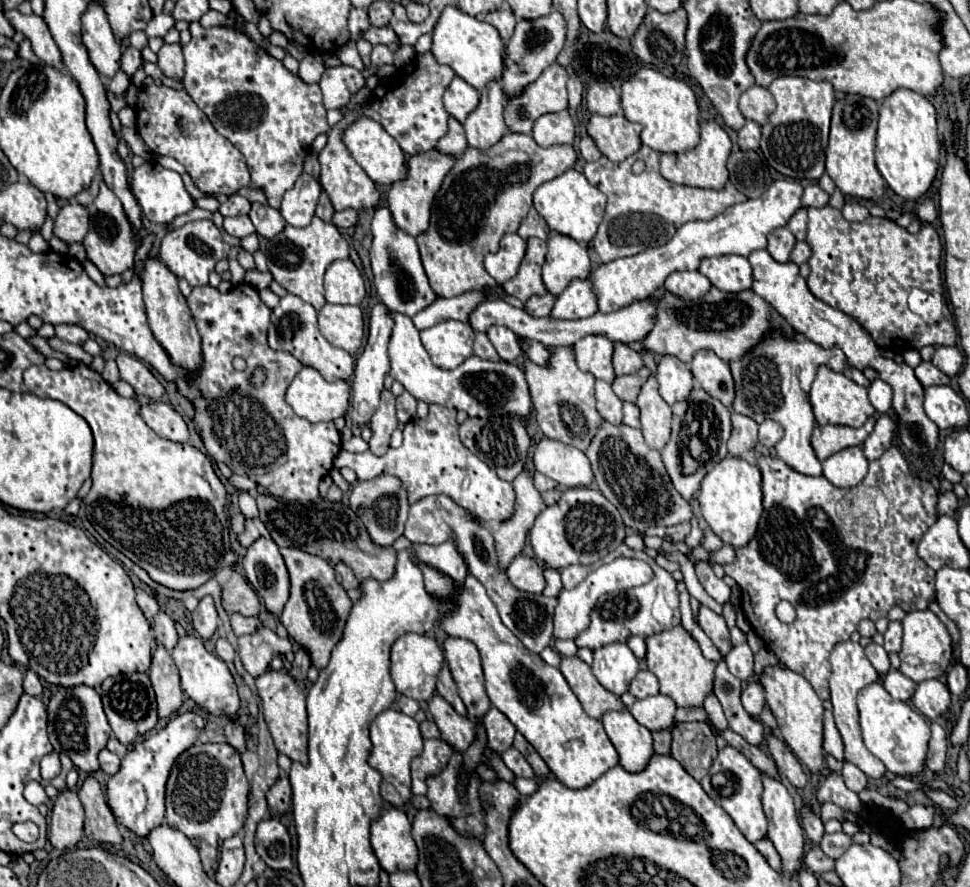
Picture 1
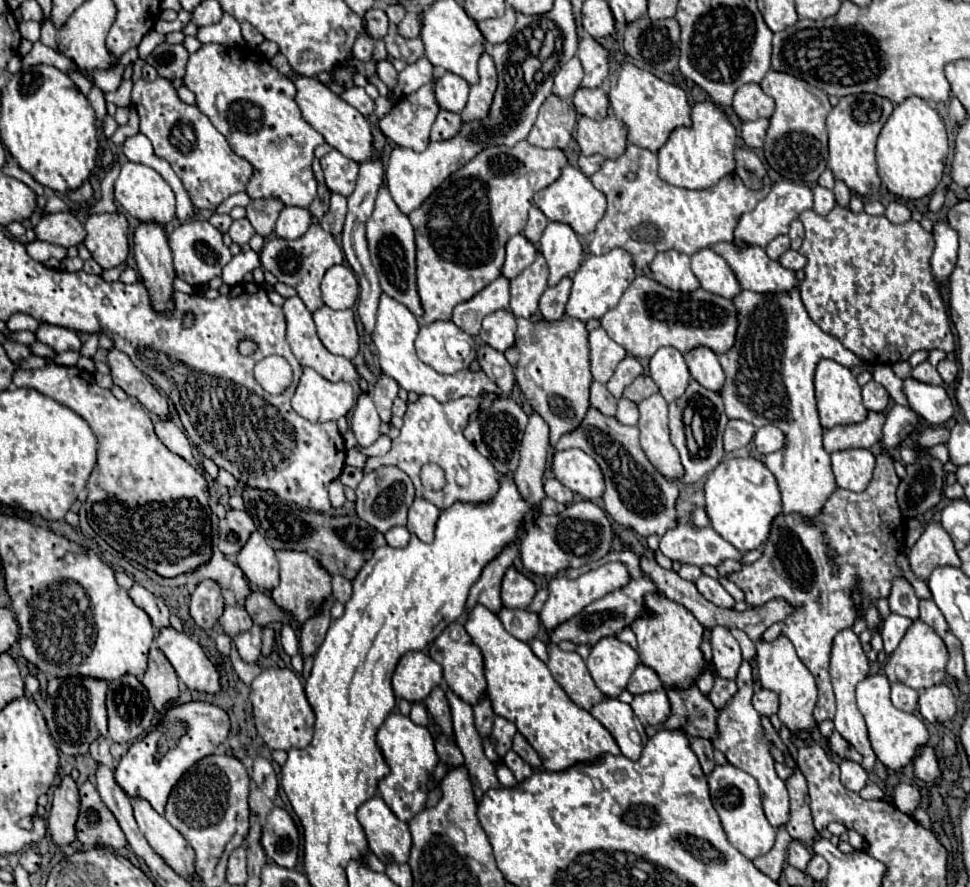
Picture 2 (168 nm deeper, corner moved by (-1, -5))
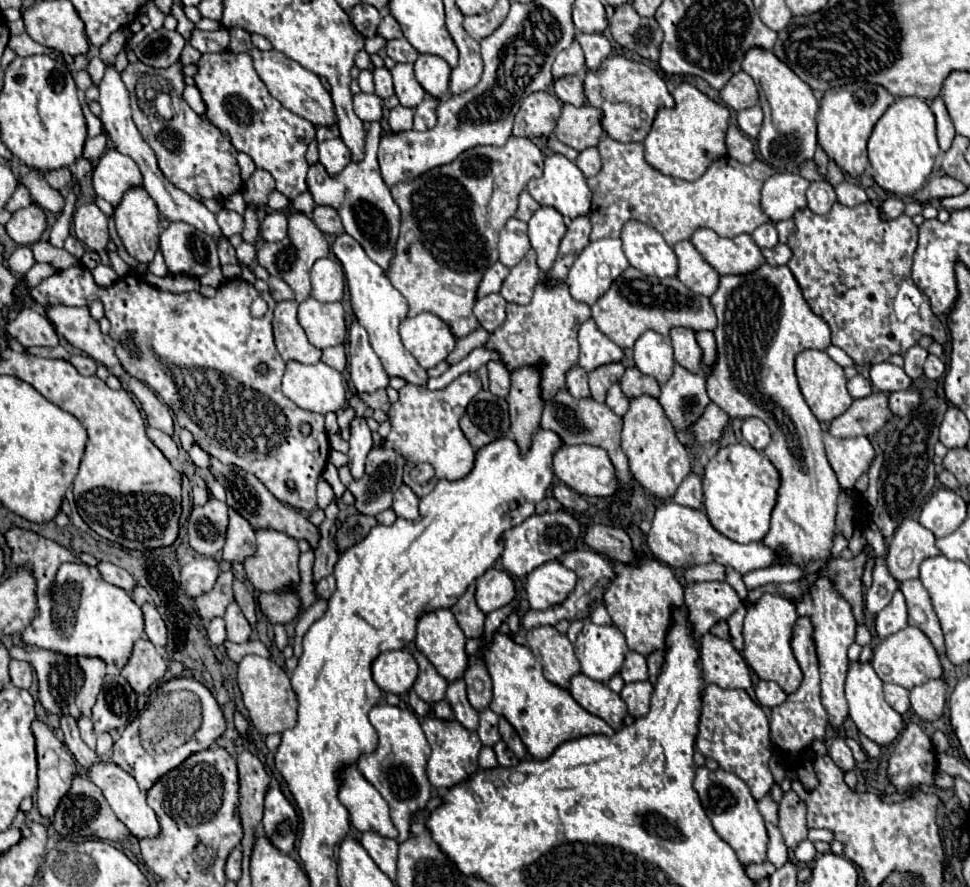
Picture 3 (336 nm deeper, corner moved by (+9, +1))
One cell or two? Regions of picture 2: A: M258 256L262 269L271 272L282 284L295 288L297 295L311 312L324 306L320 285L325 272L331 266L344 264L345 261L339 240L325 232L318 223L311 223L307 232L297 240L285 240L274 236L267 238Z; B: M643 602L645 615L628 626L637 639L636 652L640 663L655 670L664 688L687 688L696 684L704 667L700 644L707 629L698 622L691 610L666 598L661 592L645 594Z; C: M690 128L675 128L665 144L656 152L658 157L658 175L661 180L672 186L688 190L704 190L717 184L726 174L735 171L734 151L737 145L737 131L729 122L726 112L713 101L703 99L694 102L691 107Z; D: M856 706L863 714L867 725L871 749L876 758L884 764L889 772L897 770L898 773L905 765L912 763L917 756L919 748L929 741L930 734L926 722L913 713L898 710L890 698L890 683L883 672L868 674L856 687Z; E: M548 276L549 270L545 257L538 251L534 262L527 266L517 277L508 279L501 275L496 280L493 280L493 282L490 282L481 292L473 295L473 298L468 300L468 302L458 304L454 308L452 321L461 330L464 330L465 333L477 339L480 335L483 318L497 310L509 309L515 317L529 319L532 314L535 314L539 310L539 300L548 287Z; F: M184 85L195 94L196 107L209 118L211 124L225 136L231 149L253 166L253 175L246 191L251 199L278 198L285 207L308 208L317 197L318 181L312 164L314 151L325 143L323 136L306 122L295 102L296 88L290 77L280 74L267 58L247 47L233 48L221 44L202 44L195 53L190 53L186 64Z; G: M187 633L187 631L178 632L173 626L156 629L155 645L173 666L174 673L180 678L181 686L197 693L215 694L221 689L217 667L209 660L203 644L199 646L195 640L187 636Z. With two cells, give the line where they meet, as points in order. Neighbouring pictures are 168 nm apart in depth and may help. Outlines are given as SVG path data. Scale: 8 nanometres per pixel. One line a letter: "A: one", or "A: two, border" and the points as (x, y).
A: one
B: one
C: one
D: one
E: two, border (510, 279), (509, 294), (509, 308)
F: one
G: one

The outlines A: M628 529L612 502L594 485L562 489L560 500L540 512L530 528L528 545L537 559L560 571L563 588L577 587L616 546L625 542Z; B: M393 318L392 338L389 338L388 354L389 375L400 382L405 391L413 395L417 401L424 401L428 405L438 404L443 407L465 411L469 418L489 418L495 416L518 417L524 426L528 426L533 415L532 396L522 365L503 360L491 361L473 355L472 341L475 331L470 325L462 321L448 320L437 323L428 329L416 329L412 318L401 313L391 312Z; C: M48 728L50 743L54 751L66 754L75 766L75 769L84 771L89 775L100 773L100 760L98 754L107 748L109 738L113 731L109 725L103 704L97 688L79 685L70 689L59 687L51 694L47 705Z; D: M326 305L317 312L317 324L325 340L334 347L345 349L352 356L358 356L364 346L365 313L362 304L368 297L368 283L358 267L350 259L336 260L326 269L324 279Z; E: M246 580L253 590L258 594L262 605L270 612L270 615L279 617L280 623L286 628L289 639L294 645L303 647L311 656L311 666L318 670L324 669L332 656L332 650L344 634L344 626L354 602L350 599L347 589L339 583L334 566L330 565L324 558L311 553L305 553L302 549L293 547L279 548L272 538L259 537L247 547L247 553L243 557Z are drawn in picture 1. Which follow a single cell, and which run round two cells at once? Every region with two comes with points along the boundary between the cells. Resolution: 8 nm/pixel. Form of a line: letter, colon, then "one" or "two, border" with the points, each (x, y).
A: two, border (593, 567), (590, 564), (569, 564), (560, 571)
B: two, border (419, 332), (421, 344), (427, 355), (441, 368), (454, 368), (465, 358), (472, 355)
C: one
D: two, border (327, 302), (344, 304), (360, 306)
E: two, border (279, 548), (287, 568), (289, 584), (288, 597), (283, 604), (279, 617)

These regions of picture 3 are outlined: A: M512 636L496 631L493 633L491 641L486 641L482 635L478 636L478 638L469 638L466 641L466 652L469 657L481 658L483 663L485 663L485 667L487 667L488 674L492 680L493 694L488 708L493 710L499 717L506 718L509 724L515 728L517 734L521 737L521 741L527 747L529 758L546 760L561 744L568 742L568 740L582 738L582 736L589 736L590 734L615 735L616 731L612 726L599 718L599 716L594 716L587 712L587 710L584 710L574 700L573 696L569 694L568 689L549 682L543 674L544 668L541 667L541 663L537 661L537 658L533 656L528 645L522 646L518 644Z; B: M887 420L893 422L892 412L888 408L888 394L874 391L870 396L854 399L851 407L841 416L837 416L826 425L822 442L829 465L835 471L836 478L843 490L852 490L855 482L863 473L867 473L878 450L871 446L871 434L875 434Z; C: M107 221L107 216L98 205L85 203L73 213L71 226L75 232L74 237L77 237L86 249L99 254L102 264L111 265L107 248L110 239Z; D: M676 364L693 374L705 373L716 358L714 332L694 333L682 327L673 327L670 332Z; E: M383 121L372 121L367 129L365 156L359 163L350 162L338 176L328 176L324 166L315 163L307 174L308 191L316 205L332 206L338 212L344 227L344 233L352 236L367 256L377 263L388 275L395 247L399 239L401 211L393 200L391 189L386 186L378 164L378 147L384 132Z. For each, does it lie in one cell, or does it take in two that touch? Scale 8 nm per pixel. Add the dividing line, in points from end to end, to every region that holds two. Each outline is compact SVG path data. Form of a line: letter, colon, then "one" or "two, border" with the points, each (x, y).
A: one
B: two, border (826, 428), (836, 437), (864, 435), (870, 438)
C: one
D: two, border (695, 333), (694, 336), (702, 350), (702, 359), (707, 369)
E: one

